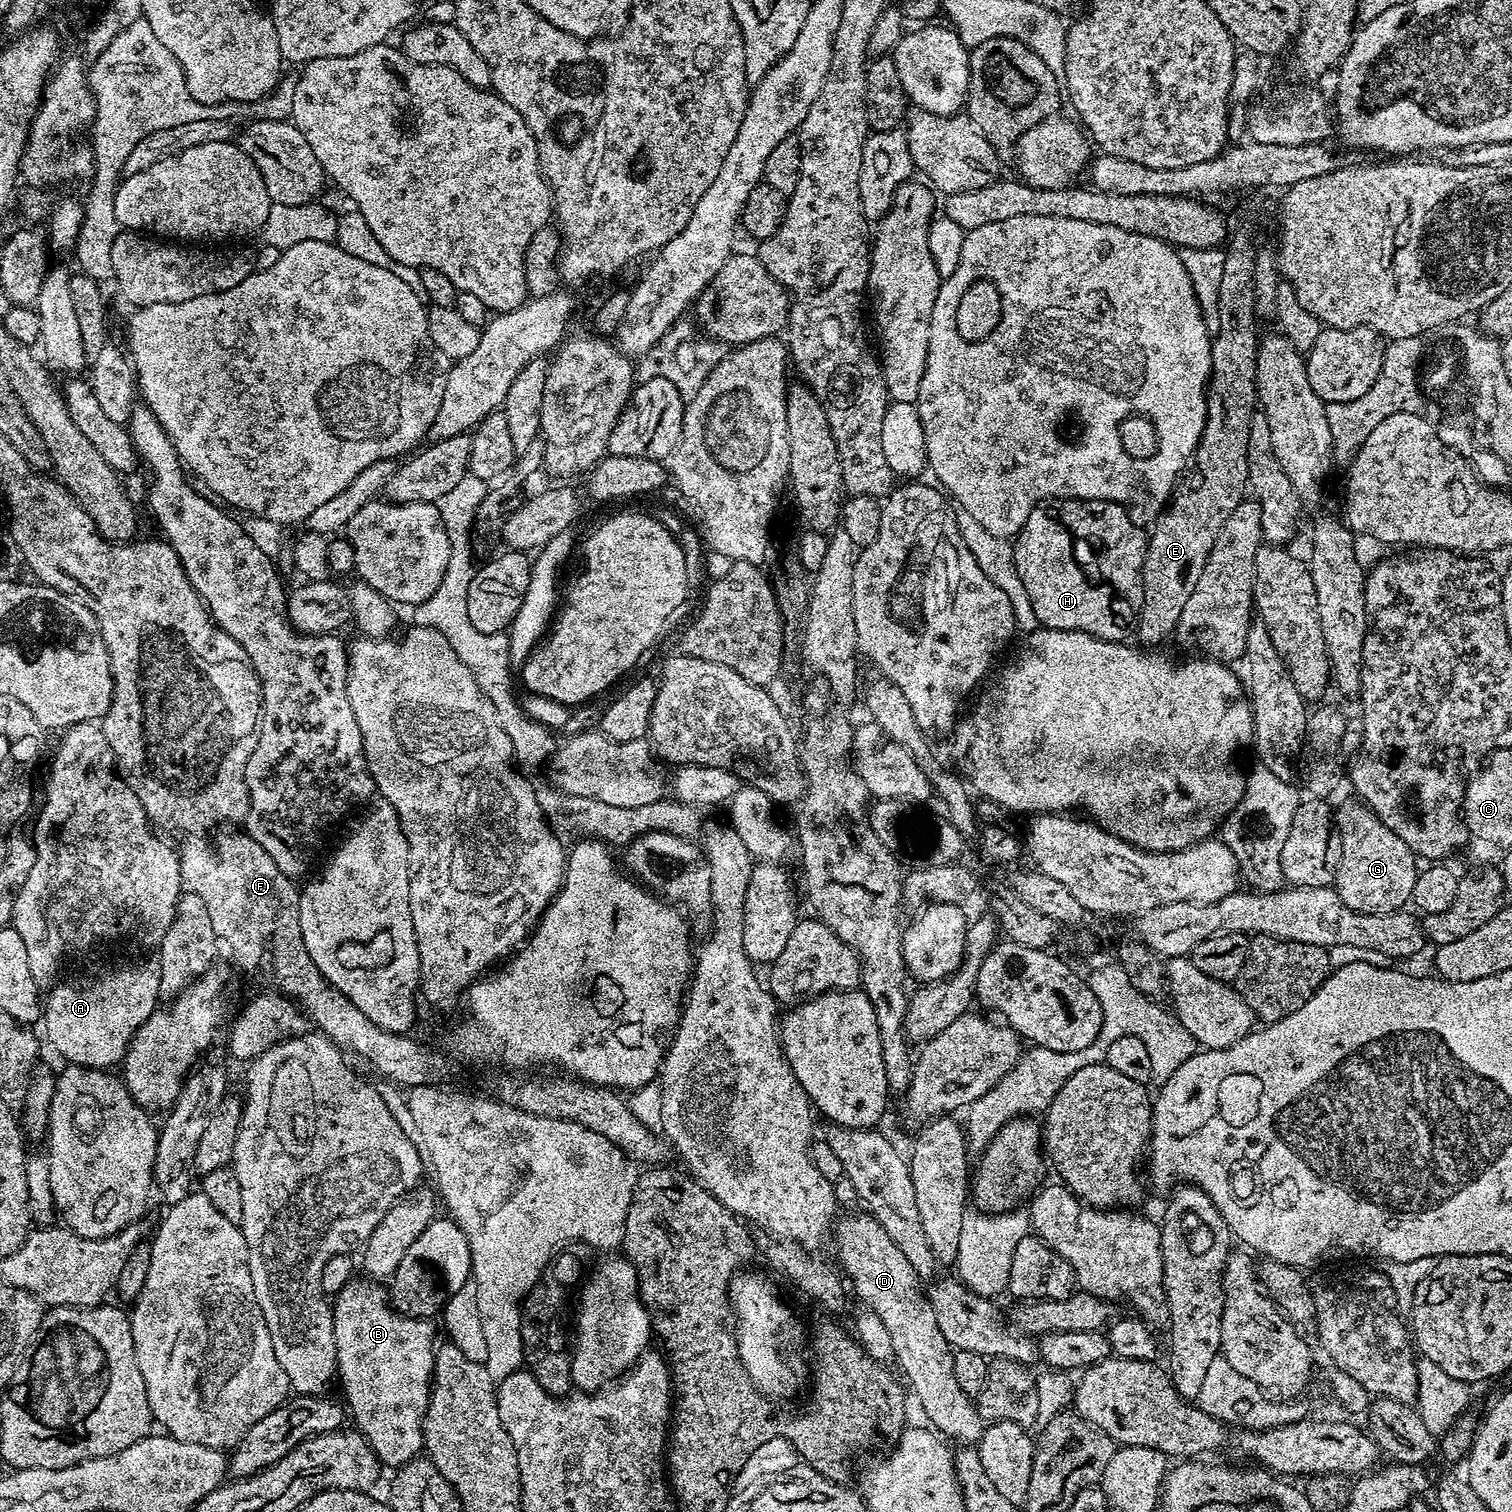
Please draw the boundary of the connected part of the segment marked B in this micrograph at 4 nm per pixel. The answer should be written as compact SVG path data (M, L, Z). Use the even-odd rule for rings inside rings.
M353 1278L342 1286L330 1304L338 1384L340 1380L344 1387L355 1431L367 1438L381 1465L395 1470L424 1452L424 1419L432 1397L438 1339L431 1319L403 1316L392 1307L383 1283L363 1279Z

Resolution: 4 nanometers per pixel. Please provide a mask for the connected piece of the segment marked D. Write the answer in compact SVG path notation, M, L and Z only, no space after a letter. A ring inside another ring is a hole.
M860 1210L857 1216L842 1216L835 1221L830 1240L836 1243L836 1256L844 1267L843 1275L851 1291L856 1291L857 1298L864 1303L861 1305L882 1318L894 1345L895 1367L904 1371L903 1379L911 1395L916 1395L925 1418L929 1420L925 1421L941 1437L957 1440L957 1445L975 1445L986 1424L976 1411L973 1397L964 1393L954 1379L954 1350L946 1338L942 1338L942 1330L938 1330L934 1306L928 1300L925 1285L920 1285L923 1284L922 1277L910 1262L906 1262L906 1254L894 1246L894 1238L882 1230L875 1216L864 1210Z

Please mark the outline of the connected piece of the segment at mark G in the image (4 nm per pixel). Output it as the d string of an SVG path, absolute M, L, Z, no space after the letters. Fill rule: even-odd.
M1344 804L1335 809L1336 829L1342 842L1342 858L1336 871L1335 890L1350 906L1364 914L1401 911L1411 901L1418 871L1416 853L1368 809L1367 804Z

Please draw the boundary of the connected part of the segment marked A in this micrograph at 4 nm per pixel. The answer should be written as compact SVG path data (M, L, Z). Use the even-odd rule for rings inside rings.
M152 959L146 961L145 964L128 964L125 968L108 968L101 976L80 976L77 980L63 980L61 979L47 993L42 1004L42 1025L44 1024L45 1036L43 1039L46 1044L46 1039L48 1039L49 1046L69 1065L103 1070L111 1069L111 1064L119 1065L124 1059L124 1053L128 1050L128 1043L134 1038L142 1022L146 1022L146 1018L150 1018L150 1014L158 1007L160 1000L159 963Z

